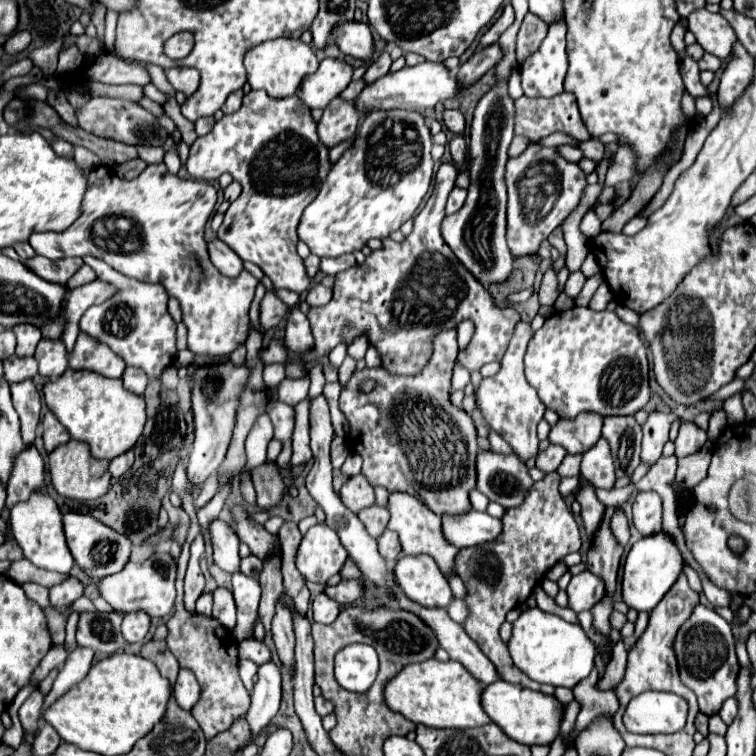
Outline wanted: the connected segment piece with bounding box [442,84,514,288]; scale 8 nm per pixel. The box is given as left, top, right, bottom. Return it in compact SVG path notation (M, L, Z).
M494 84L474 110L468 148L470 186L464 206L442 220L442 238L452 248L456 258L484 288L502 284L512 272L514 256L506 244L506 180L504 168L508 162L508 146L514 138L514 100L508 98L506 84Z

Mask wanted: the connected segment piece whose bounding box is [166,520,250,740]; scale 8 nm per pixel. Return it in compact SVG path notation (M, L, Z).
M192 520L186 544L182 546L182 554L178 558L178 576L176 576L176 612L174 616L168 620L168 648L170 652L176 656L178 664L182 668L190 668L196 674L196 680L202 688L200 692L200 700L196 702L196 706L190 710L190 714L194 716L194 720L200 724L206 740L214 738L218 732L228 730L234 720L242 714L248 712L250 708L250 694L244 688L240 676L238 676L238 642L232 636L230 630L226 630L224 626L220 626L214 618L210 616L202 616L202 614L190 614L184 608L184 572L186 572L186 564L188 564L188 548L190 542L198 536L200 532L200 524L198 520Z

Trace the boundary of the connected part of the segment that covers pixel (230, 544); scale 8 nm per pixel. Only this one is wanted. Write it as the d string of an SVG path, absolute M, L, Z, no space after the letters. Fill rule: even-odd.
M220 518L210 520L208 524L208 536L214 550L214 562L226 570L226 572L238 572L240 570L240 556L238 556L238 536L236 532Z

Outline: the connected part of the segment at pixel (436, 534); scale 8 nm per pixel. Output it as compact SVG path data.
M390 494L390 502L388 502L388 510L390 510L390 522L388 528L400 534L400 544L404 554L428 554L436 560L438 568L442 570L442 574L448 578L454 574L454 560L460 552L460 548L456 548L454 544L450 544L444 538L442 532L442 522L440 516L436 516L430 508L426 508L420 500L416 500L410 494Z

